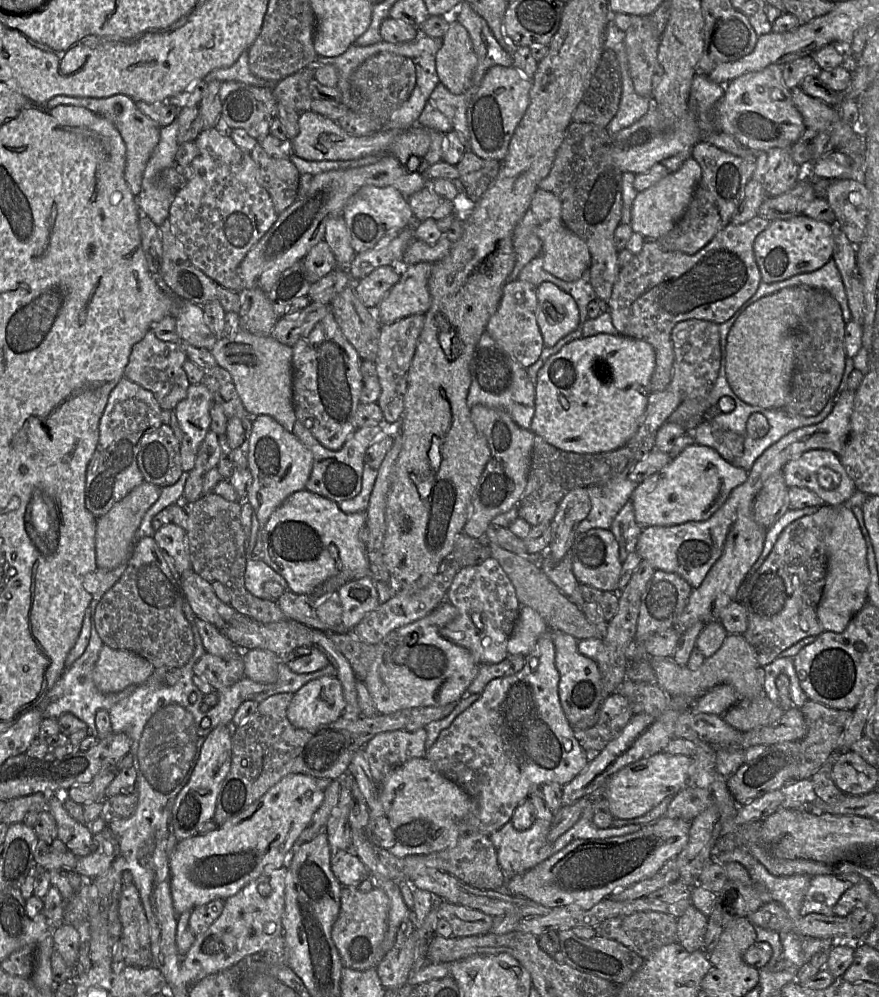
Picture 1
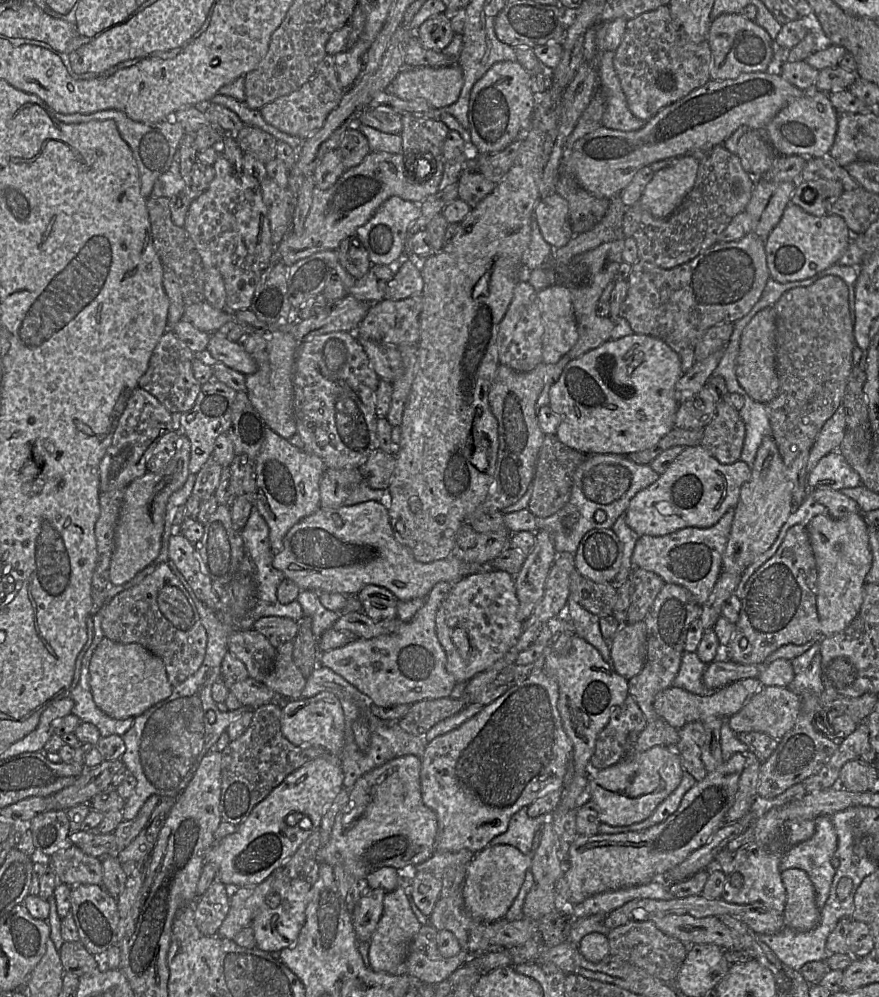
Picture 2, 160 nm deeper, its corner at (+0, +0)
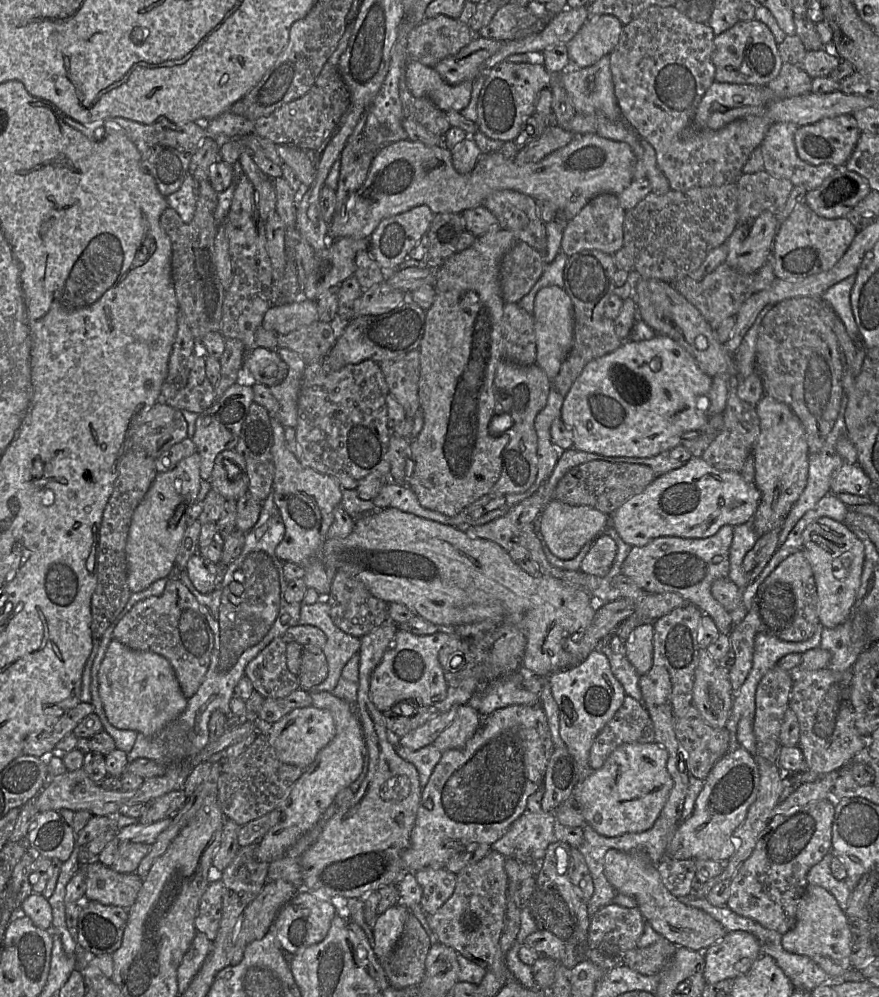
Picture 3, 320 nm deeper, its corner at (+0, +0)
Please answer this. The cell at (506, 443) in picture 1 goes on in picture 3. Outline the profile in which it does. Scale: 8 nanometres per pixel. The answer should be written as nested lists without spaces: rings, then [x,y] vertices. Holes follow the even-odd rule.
[[[501,359],[496,368],[493,389],[497,406],[501,408],[503,413],[510,415],[513,420],[511,428],[506,430],[510,438],[502,451],[501,472],[498,480],[487,493],[468,504],[463,512],[484,506],[499,496],[522,493],[534,483],[537,475],[538,436],[535,430],[535,418],[546,404],[551,381],[536,363],[530,366],[521,366]]]

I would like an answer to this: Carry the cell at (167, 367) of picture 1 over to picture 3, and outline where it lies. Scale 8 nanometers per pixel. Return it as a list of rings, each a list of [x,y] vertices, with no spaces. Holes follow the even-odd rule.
[[[199,349],[193,354],[187,384],[183,388],[176,388],[165,381],[162,384],[158,402],[197,414],[213,404],[214,386],[206,376],[205,356]]]

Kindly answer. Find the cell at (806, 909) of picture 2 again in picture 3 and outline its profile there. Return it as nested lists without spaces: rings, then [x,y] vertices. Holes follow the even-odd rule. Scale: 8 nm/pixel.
[[[808,883],[797,906],[796,923],[791,930],[782,936],[783,948],[790,953],[809,957],[831,978],[840,978],[846,970],[853,968],[850,961],[853,939],[854,926],[834,896],[823,887]]]

